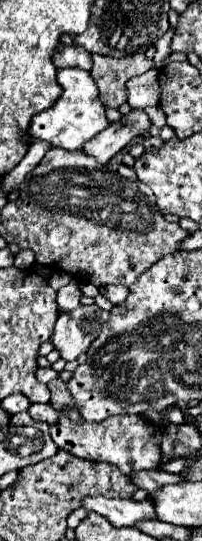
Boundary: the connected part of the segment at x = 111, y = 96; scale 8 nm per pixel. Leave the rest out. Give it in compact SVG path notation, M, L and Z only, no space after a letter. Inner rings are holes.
M135 53L129 57L105 57L105 55L91 55L93 69L91 75L99 87L99 97L105 107L119 107L127 101L127 79L141 75L155 67L151 59L143 53Z

